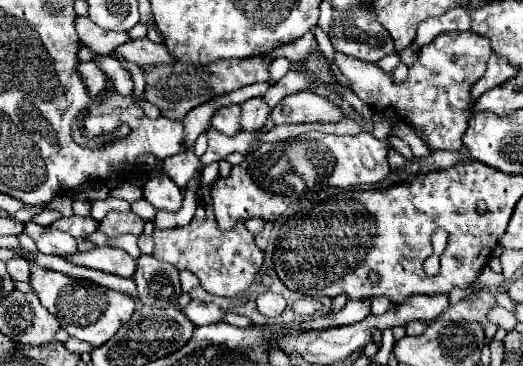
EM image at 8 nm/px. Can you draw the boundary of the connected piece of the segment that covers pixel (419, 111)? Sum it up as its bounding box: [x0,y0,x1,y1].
[335,32,493,150]

